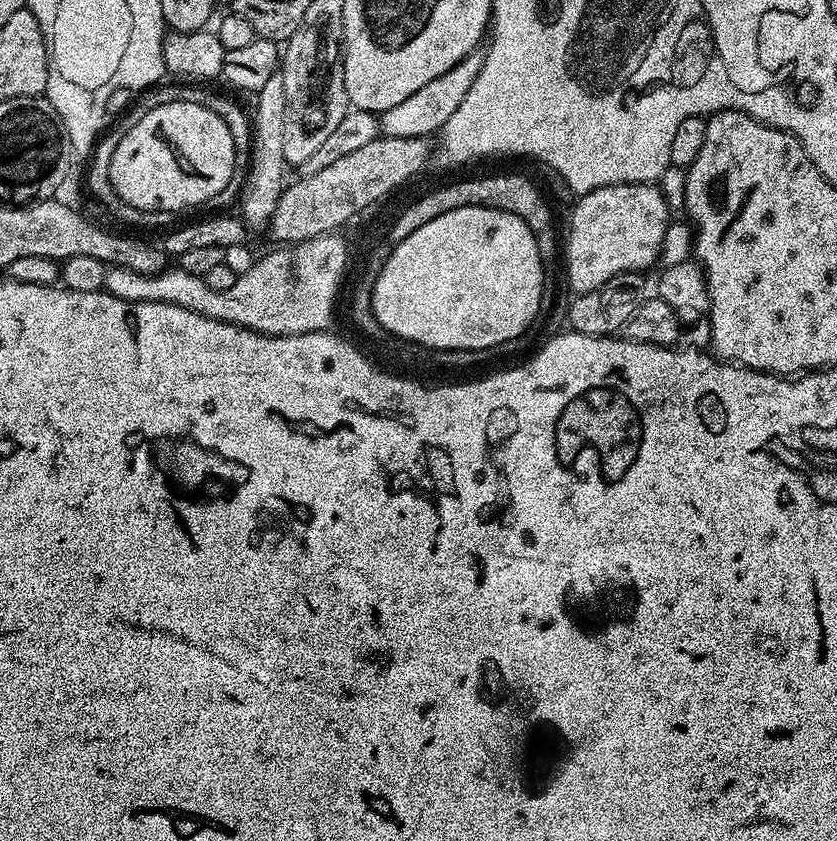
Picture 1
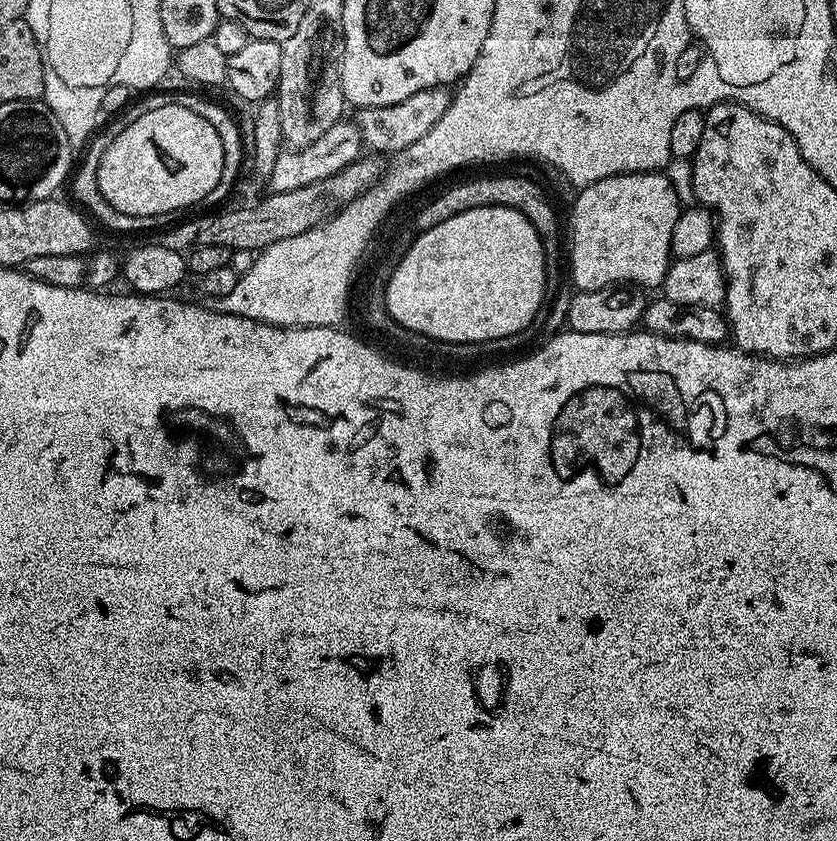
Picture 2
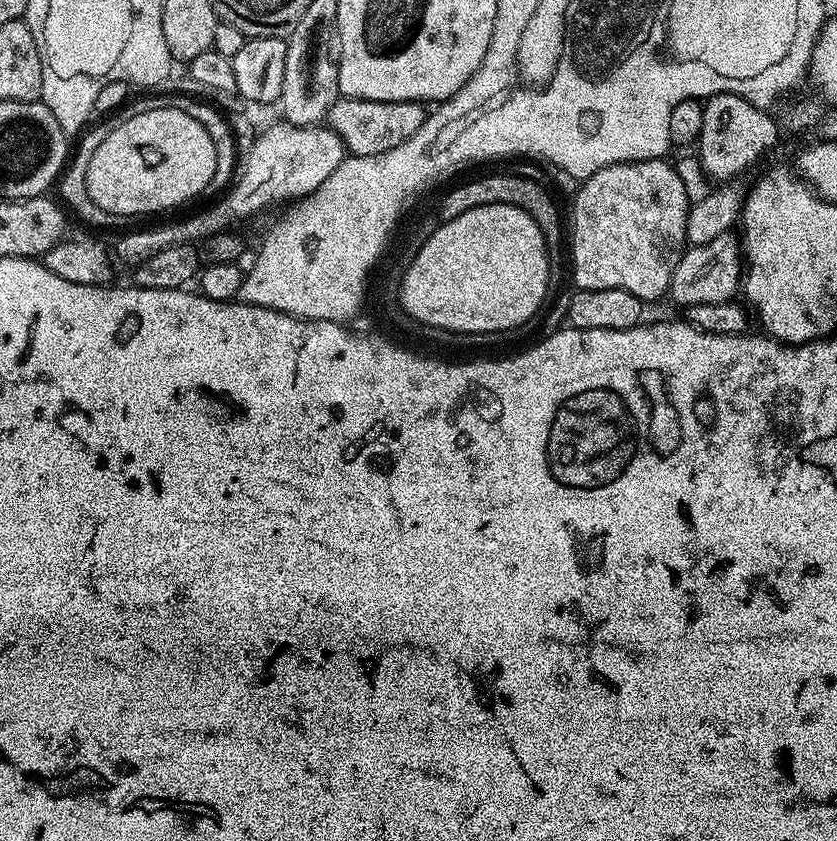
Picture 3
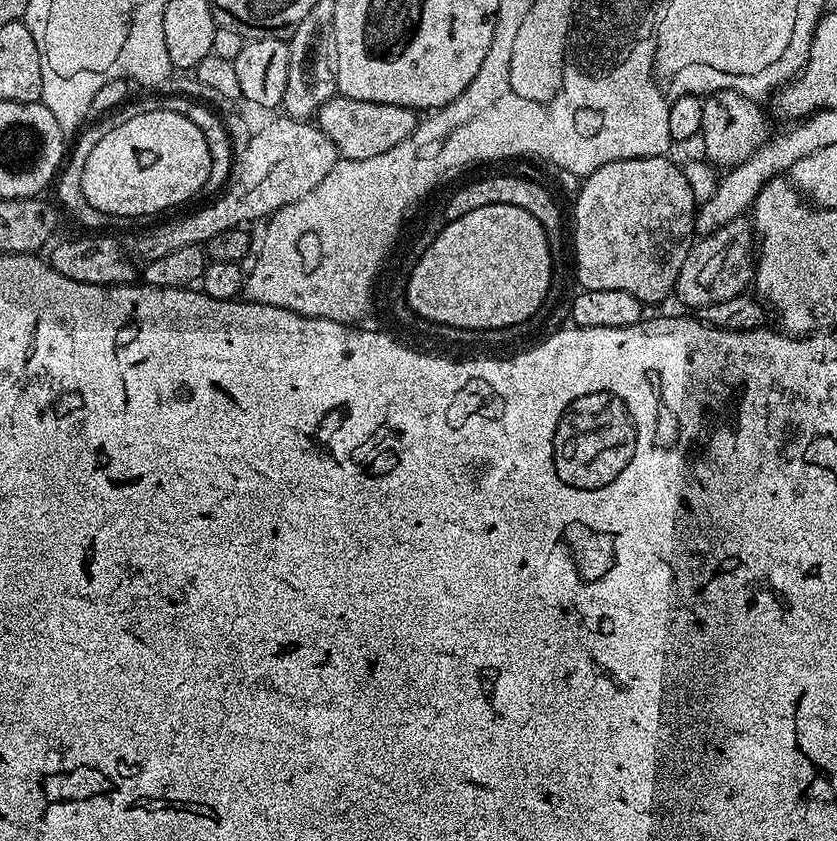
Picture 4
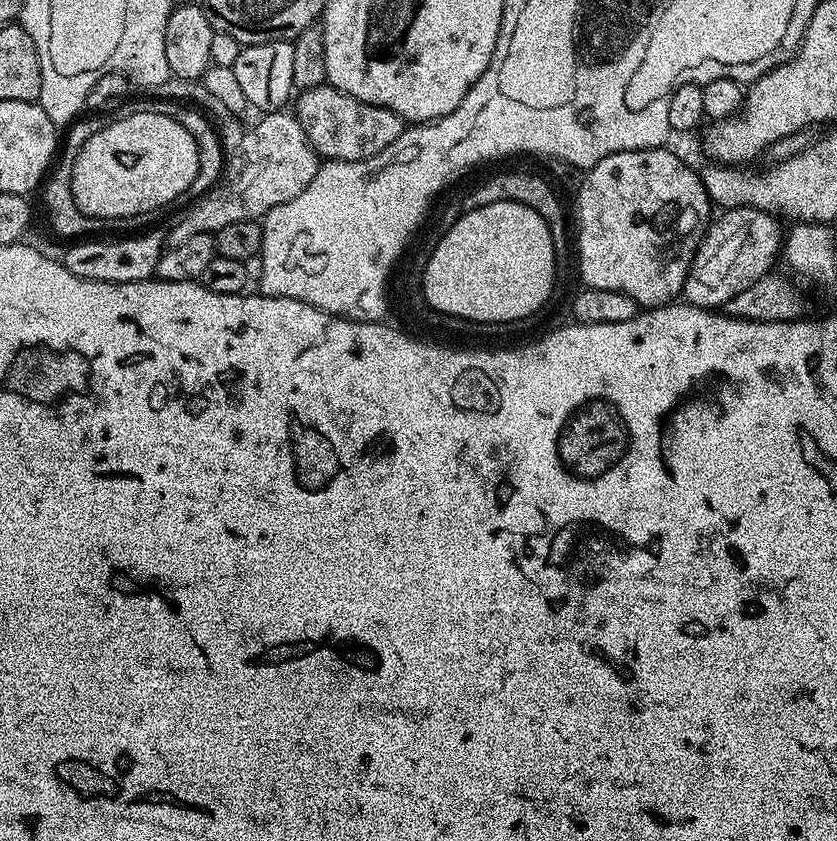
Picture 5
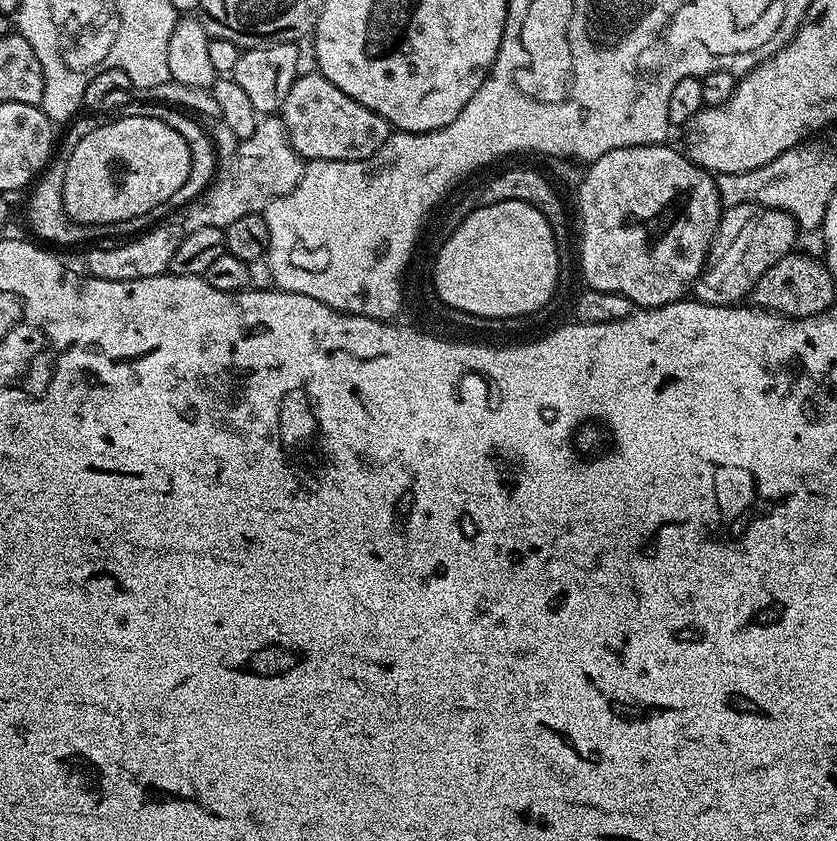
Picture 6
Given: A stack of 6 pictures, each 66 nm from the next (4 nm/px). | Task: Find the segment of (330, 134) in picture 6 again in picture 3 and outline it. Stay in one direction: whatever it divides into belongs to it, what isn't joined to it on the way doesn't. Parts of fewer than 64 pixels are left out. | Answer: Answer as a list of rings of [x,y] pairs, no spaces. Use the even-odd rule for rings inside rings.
[[[344,96],[333,102],[333,106],[327,109],[326,124],[333,132],[340,135],[340,140],[343,141],[345,149],[353,156],[373,156],[374,154],[386,154],[386,150],[394,150],[394,146],[402,146],[402,142],[409,140],[414,133],[418,130],[418,126],[422,126],[426,115],[426,108],[419,100],[403,100],[402,102],[382,102],[381,100],[359,100],[353,96]]]

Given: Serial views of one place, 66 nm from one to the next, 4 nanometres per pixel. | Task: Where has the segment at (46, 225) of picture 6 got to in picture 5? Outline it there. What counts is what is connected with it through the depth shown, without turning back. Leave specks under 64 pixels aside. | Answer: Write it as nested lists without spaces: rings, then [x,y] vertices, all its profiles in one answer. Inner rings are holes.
[[[100,114],[88,115],[77,119],[75,123],[67,129],[67,132],[69,131],[68,137],[66,137],[65,140],[63,137],[62,151],[59,153],[54,167],[47,173],[46,179],[42,184],[42,193],[44,192],[44,212],[48,215],[48,224],[58,235],[65,236],[65,241],[68,242],[75,241],[77,238],[96,238],[101,234],[128,234],[133,230],[139,229],[141,227],[139,224],[142,224],[141,217],[139,216],[130,216],[123,220],[99,220],[93,216],[82,214],[74,202],[74,198],[72,197],[72,161],[78,158],[78,154],[82,150],[84,143],[94,134],[98,134],[98,130],[102,130],[106,123],[105,117],[102,118],[98,116]]]

